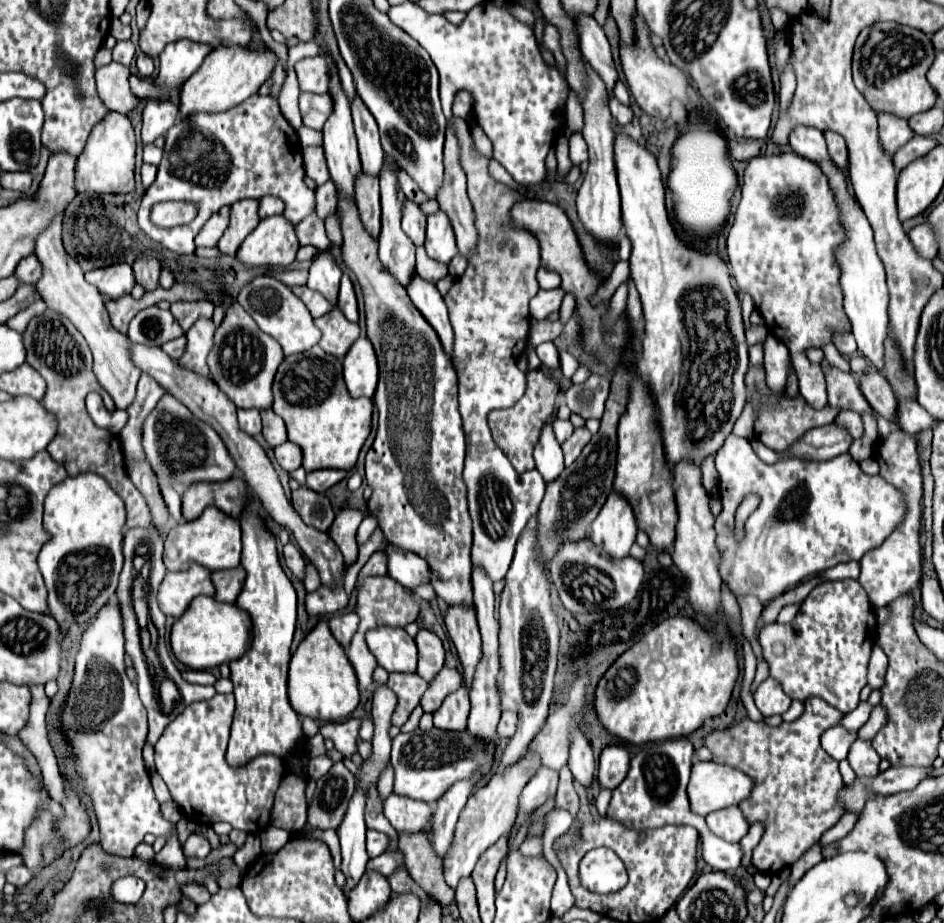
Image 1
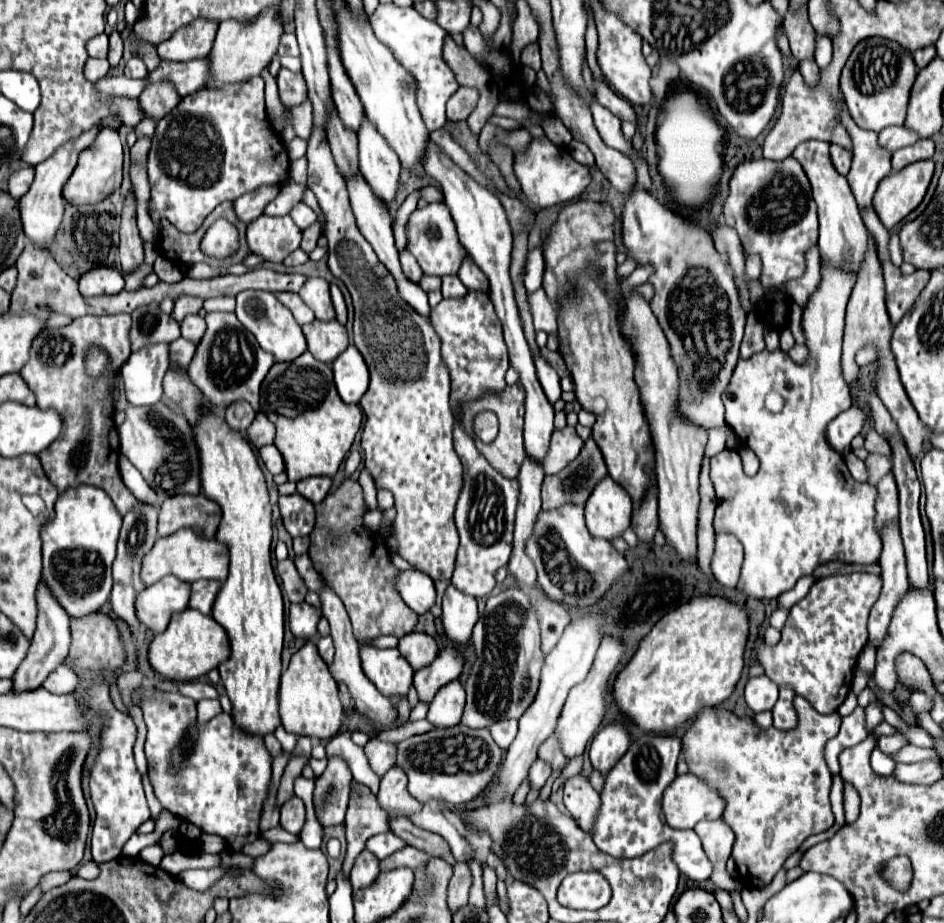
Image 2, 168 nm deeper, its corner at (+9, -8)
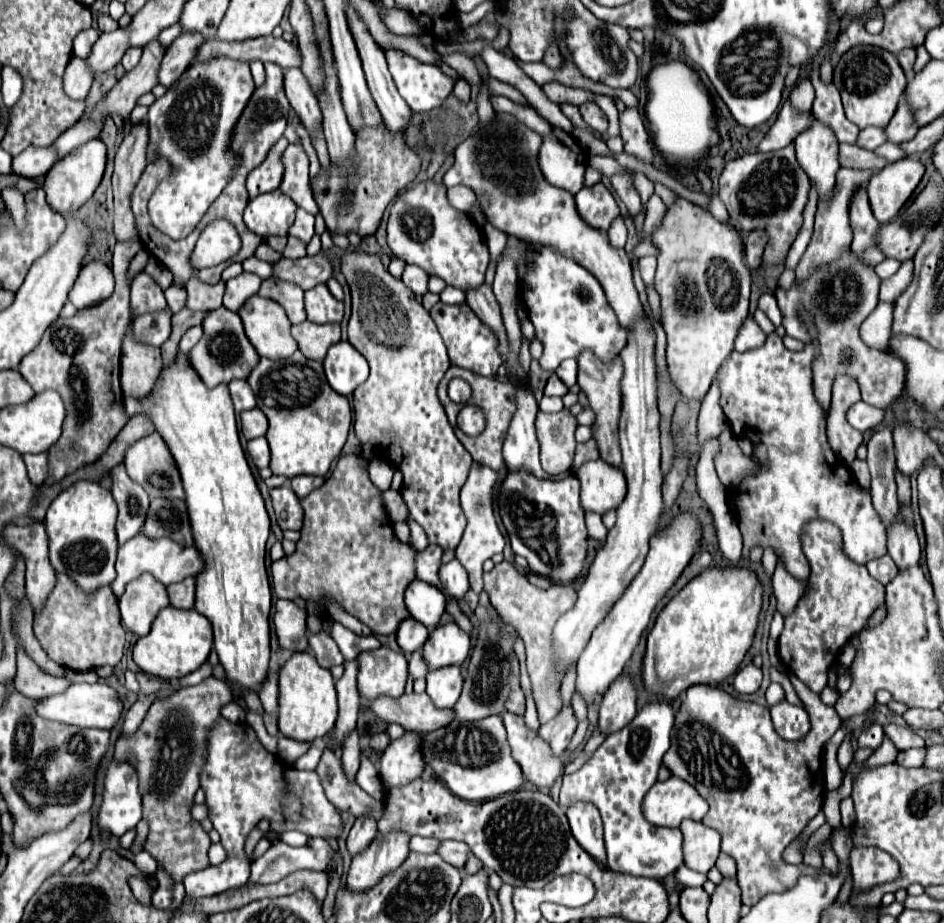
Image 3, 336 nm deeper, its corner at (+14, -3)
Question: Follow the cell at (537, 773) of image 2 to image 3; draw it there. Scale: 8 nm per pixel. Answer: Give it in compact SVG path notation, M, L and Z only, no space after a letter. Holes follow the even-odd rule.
M562 707L562 709L558 711L558 715L556 715L554 719L550 719L548 723L540 725L538 731L540 731L542 739L550 743L552 753L554 753L554 755L562 755L564 749L568 747L572 735L574 735L576 727L578 727L578 721L576 721L576 717L574 717L572 707Z

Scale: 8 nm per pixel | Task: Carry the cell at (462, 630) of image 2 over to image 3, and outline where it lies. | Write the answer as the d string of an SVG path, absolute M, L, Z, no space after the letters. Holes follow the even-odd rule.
M452 559L450 563L440 567L440 579L442 579L446 591L454 599L462 599L464 593L470 589L468 587L468 575L466 575L464 567L458 563L458 559Z

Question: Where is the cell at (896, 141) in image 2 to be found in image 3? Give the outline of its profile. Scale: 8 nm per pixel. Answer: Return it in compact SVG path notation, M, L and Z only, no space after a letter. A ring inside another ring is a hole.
M866 127L858 133L858 139L856 139L856 145L860 145L862 149L876 149L882 143L886 143L886 135L884 135L884 129L880 127Z

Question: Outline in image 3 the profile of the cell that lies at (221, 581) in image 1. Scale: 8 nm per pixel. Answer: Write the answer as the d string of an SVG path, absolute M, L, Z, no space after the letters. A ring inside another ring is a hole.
M188 577L180 583L172 583L166 587L170 605L176 609L192 609L194 607L194 577Z

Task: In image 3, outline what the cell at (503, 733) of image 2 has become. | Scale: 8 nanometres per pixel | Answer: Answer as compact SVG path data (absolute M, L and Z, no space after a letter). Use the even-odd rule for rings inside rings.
M502 713L508 731L511 753L524 771L524 777L540 789L550 789L564 773L564 763L556 757L546 741L538 739L538 731L528 729L522 715Z

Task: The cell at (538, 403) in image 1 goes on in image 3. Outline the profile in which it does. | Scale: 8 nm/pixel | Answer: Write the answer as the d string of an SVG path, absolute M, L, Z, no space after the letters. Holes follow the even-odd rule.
M452 365L452 367L446 371L446 375L442 377L442 383L438 383L438 399L442 401L442 405L444 405L444 409L446 409L446 415L448 415L448 419L452 421L452 427L454 427L454 431L456 431L456 437L458 437L460 443L468 449L468 453L472 455L472 459L474 459L476 463L480 463L480 465L486 465L486 467L494 469L494 471L504 469L502 443L504 443L504 435L506 435L508 423L510 423L510 419L512 419L512 415L514 415L514 387L512 387L508 381L498 381L498 379L494 379L494 377L474 375L472 371L466 371L466 369L462 369L462 367L454 367L454 365ZM454 377L462 377L464 381L470 383L470 387L472 387L470 405L476 405L476 407L480 407L480 409L484 411L486 429L484 429L480 435L476 435L476 437L470 437L470 435L466 435L466 433L462 433L462 431L458 429L458 425L456 425L456 415L458 415L458 411L460 411L464 405L452 403L452 401L448 399L448 395L446 395L448 383L450 383L450 379L454 379Z

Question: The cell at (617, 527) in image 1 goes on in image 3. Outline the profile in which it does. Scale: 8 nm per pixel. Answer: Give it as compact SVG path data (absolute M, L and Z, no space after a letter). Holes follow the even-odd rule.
M602 459L584 463L576 477L582 487L580 503L588 511L606 513L616 509L626 495L624 473Z

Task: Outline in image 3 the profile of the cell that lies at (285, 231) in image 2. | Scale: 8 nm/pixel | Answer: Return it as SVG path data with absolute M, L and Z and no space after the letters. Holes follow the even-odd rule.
M276 189L248 201L244 209L244 223L262 239L270 235L286 235L294 223L296 209L296 203L282 195L280 189Z

